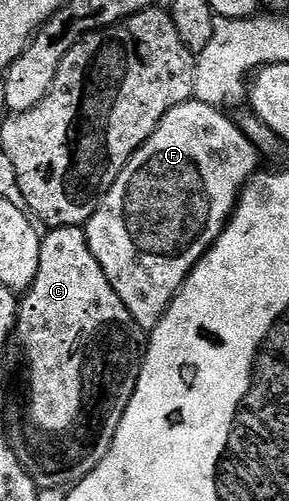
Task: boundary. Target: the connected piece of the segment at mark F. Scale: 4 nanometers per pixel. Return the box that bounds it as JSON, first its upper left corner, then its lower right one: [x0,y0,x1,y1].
[83,100,258,331]

